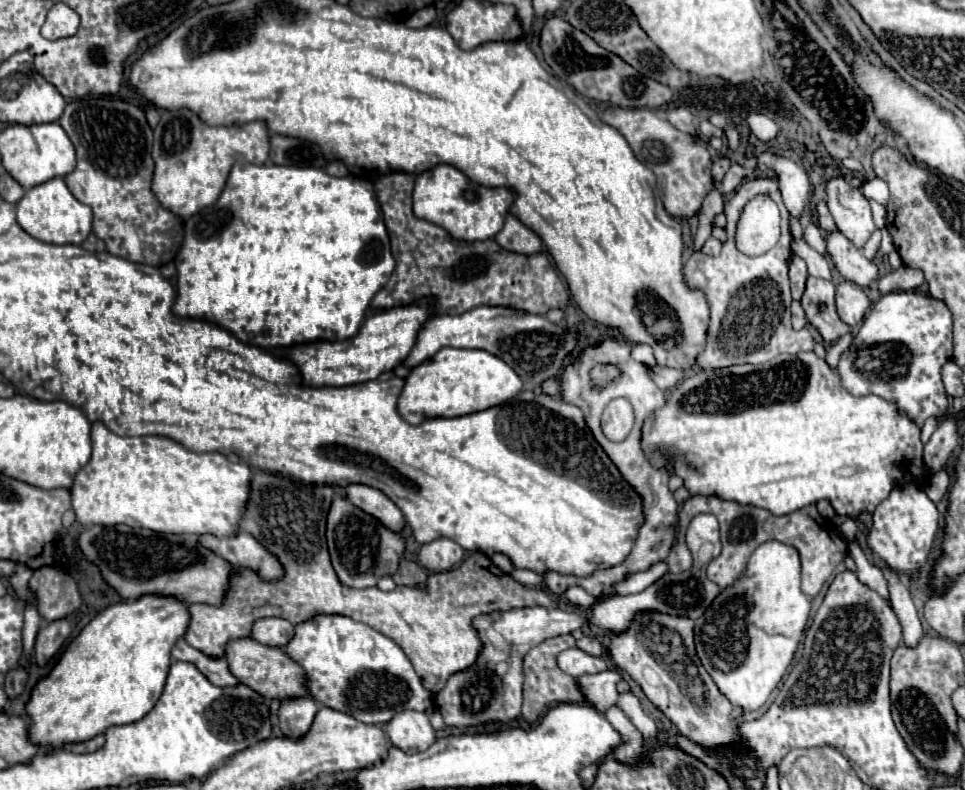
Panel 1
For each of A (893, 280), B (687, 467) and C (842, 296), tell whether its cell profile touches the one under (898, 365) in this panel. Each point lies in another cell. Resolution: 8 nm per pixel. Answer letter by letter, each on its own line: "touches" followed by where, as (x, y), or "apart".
A: touches (899, 291)
B: touches (876, 395)
C: touches (864, 315)

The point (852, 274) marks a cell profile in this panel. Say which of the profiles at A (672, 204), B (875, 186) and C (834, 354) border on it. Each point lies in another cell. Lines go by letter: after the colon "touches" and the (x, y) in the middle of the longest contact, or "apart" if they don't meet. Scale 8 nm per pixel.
A: apart
B: apart
C: apart

